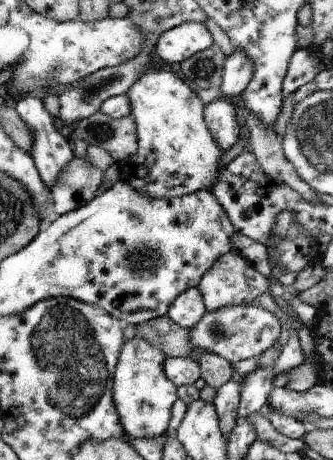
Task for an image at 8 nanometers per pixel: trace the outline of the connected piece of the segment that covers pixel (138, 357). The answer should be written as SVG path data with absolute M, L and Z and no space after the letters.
M136 335L122 346L122 359L118 359L113 379L113 399L118 403L118 415L121 418L125 438L154 439L166 436L170 409L178 399L177 384L165 374L167 355L160 347L148 343Z

